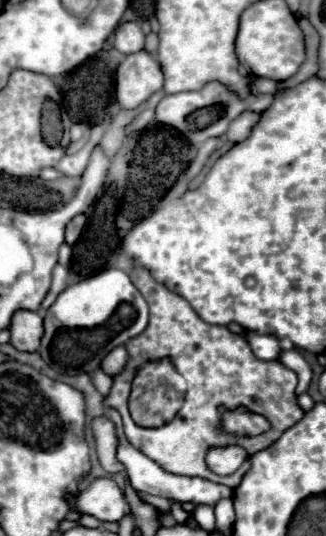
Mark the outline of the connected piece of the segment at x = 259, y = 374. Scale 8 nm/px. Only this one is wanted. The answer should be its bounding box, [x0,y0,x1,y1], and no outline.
[103,268,305,488]

